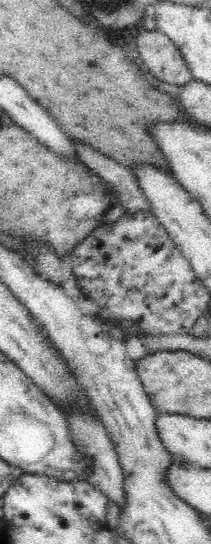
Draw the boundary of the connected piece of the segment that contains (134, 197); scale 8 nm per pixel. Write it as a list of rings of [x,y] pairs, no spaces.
[[[73,141],[73,143],[75,143],[79,160],[117,191],[120,198],[119,205],[131,213],[151,212],[149,201],[139,188],[134,173],[112,157],[107,157],[101,151],[95,151],[93,147],[81,145],[79,141]]]

